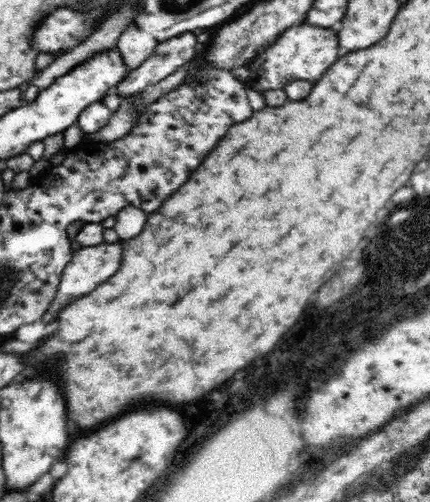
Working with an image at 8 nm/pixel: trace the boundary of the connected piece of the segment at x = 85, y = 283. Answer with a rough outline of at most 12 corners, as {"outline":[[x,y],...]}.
{"outline":[[122,243],[73,252],[42,322],[118,272]]}

